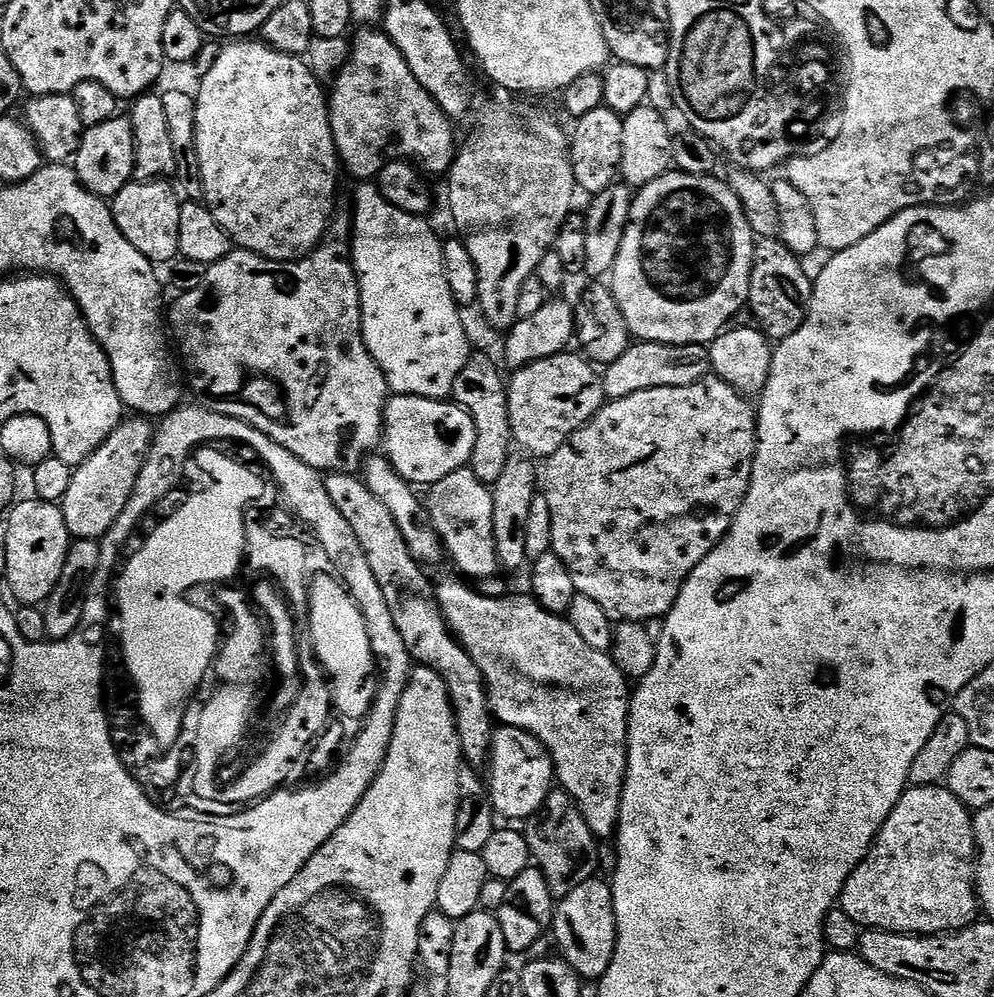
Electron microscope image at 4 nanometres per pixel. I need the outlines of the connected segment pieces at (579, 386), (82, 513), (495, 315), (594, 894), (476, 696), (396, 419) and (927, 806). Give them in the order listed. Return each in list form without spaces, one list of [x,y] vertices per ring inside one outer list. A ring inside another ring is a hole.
[[[565,350],[556,356],[542,358],[524,368],[517,368],[511,373],[512,380],[510,376],[506,384],[510,426],[513,441],[518,445],[519,451],[520,448],[524,451],[521,453],[532,458],[552,456],[554,450],[558,450],[558,446],[566,443],[579,428],[584,427],[604,407],[606,397],[601,373],[583,355],[580,356],[575,356],[572,350]]]
[[[131,418],[121,420],[120,425],[114,430],[114,434],[110,434],[110,438],[106,438],[106,442],[102,446],[98,446],[98,450],[94,450],[94,454],[90,454],[90,458],[86,458],[86,462],[75,465],[70,478],[70,490],[66,490],[62,501],[69,536],[78,540],[99,541],[110,530],[110,526],[114,526],[114,522],[118,522],[118,514],[122,514],[122,510],[126,510],[126,502],[130,502],[130,494],[138,482],[138,474],[144,464],[144,453],[148,450],[154,431],[151,419],[132,419],[136,420],[131,420]]]
[[[492,108],[480,116],[480,125],[468,136],[468,141],[459,145],[456,159],[453,160],[451,168],[446,173],[448,180],[448,208],[452,211],[452,220],[456,223],[459,239],[464,241],[466,250],[470,250],[470,258],[474,258],[474,270],[478,270],[478,298],[476,304],[484,315],[484,320],[492,328],[507,330],[516,323],[516,306],[518,294],[522,282],[530,278],[536,271],[538,262],[550,250],[550,232],[548,236],[548,216],[556,216],[560,212],[560,200],[568,200],[578,192],[574,170],[572,169],[572,158],[570,155],[570,140],[554,121],[548,116],[523,116],[520,112],[511,112],[508,108]]]
[[[593,878],[574,886],[555,905],[552,914],[551,935],[556,935],[559,955],[585,981],[599,981],[606,974],[616,949],[616,915],[612,885],[607,879]]]
[[[330,472],[324,476],[324,485],[326,494],[330,494],[330,502],[338,506],[342,518],[350,522],[350,527],[358,537],[358,546],[362,546],[366,562],[370,562],[370,570],[374,570],[378,586],[382,586],[382,598],[386,598],[386,606],[390,606],[394,626],[398,626],[398,634],[402,634],[406,650],[419,667],[434,670],[442,678],[442,682],[446,682],[456,719],[463,763],[483,769],[488,762],[488,752],[492,749],[494,731],[494,717],[488,708],[484,679],[478,666],[474,666],[474,658],[466,654],[466,650],[444,621],[440,603],[436,601],[433,581],[428,581],[428,576],[424,573],[427,571],[410,554],[406,538],[402,538],[402,530],[398,530],[398,522],[394,522],[390,510],[386,510],[386,506],[382,506],[382,502],[378,502],[378,498],[370,494],[359,475],[351,472]]]
[[[391,395],[384,408],[384,435],[382,450],[401,477],[414,486],[437,484],[448,474],[471,463],[474,450],[475,429],[473,419],[464,408],[451,401],[426,399],[416,395]]]
[[[931,784],[925,788],[909,787],[902,794],[898,806],[894,806],[890,818],[886,818],[867,858],[857,866],[854,874],[850,874],[838,906],[864,930],[942,936],[968,928],[978,916],[974,883],[976,832],[972,828],[973,819],[973,813],[962,802],[958,802],[958,798],[954,798],[947,786]]]

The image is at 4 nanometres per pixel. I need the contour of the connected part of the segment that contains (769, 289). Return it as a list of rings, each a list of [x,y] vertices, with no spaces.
[[[779,239],[756,241],[752,263],[752,277],[748,291],[748,304],[756,315],[755,323],[769,341],[784,340],[802,326],[808,317],[808,304],[812,300],[813,281],[804,273],[801,257],[791,252]]]

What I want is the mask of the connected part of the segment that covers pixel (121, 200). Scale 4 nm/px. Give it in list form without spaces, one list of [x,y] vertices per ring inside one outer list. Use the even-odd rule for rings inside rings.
[[[163,179],[136,180],[127,184],[117,196],[111,197],[110,207],[114,222],[118,230],[122,230],[126,242],[130,242],[130,246],[134,246],[134,250],[152,261],[153,265],[168,266],[180,256],[178,222],[181,203],[181,197],[176,197]]]

